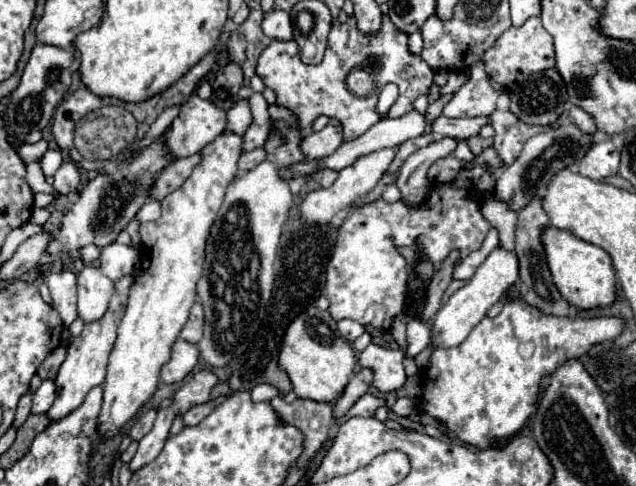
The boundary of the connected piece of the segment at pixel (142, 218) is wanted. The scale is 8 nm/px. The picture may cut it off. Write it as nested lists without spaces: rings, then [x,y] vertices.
[[[146,201],[142,205],[142,209],[136,213],[136,219],[140,223],[148,223],[148,221],[156,221],[160,217],[160,203],[158,201]]]

